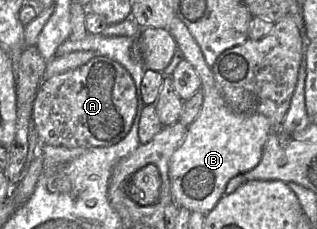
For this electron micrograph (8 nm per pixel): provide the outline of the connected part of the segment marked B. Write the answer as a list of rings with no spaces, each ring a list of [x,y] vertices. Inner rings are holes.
[[[175,16],[168,31],[197,71],[204,102],[197,118],[188,126],[183,142],[174,152],[169,167],[173,201],[191,212],[209,213],[225,194],[228,181],[234,176],[252,170],[262,159],[269,135],[274,131],[270,120],[262,114],[240,115],[225,103],[216,85],[214,73],[205,61],[201,48],[186,25]]]

